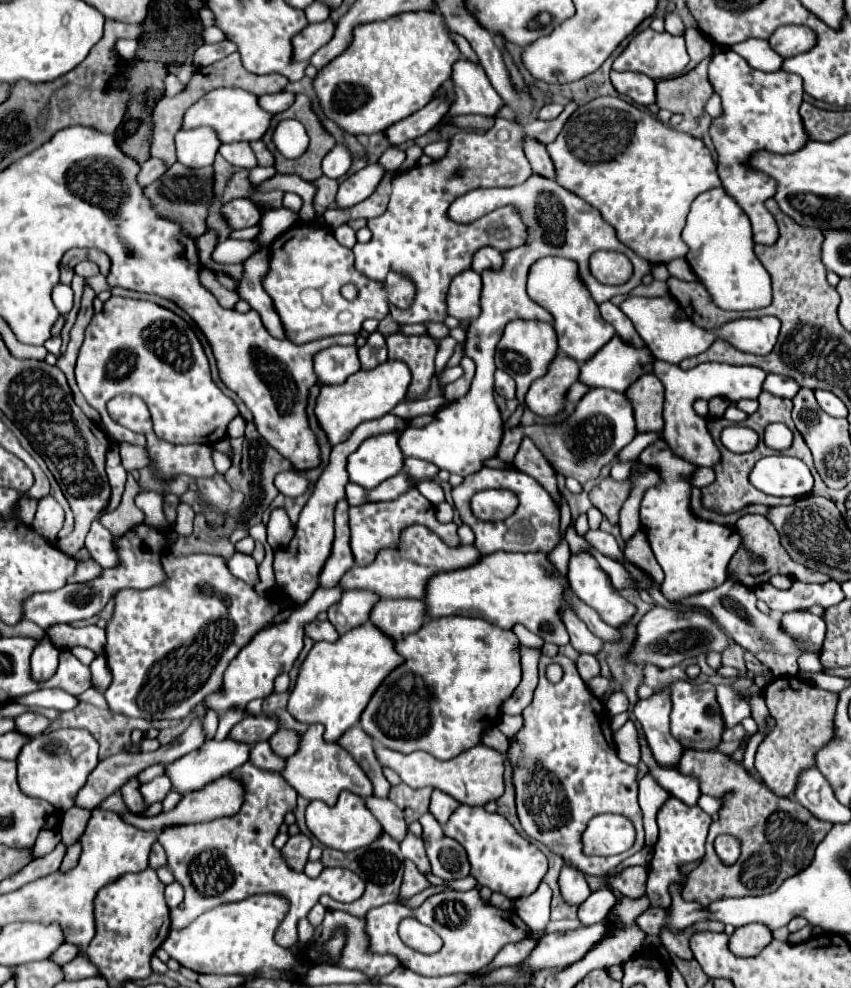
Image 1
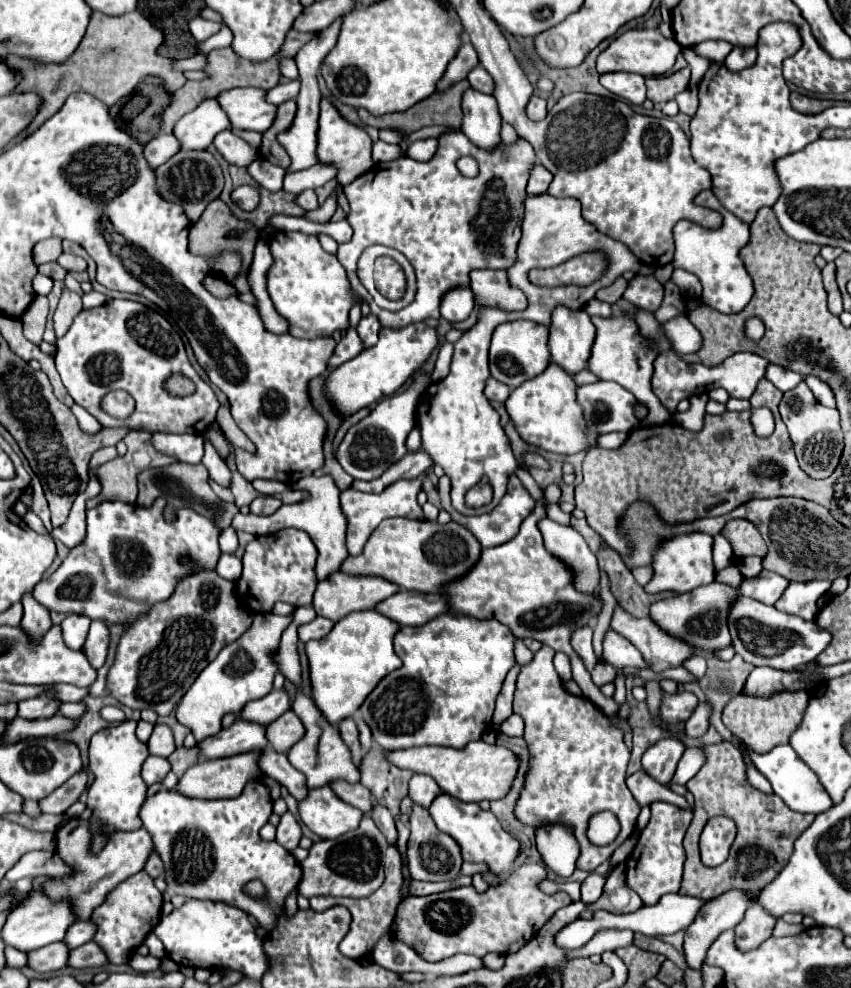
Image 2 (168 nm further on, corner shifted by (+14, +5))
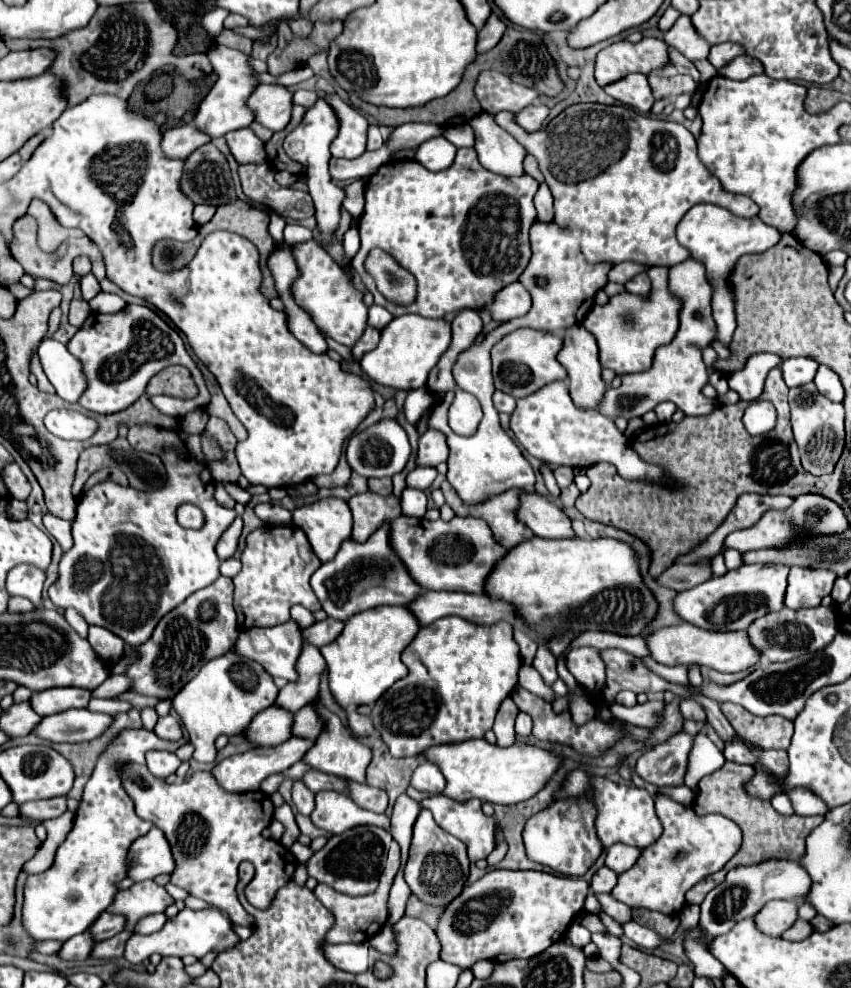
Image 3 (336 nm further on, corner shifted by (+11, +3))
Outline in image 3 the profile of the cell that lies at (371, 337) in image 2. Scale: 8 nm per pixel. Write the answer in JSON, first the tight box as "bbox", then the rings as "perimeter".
{"bbox":[367,305,391,329],"perimeter":[[[371,305],[369,307],[369,319],[367,319],[367,325],[375,327],[375,329],[383,329],[389,321],[391,321],[391,313],[379,305]]]}

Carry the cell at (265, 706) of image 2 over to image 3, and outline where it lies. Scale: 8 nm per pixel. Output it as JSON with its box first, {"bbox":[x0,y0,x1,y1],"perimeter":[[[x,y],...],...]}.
{"bbox":[275,643,325,711],"perimeter":[[[303,643],[303,651],[301,657],[297,661],[297,671],[299,671],[299,679],[295,683],[287,683],[277,699],[275,705],[283,707],[285,711],[299,711],[303,705],[311,703],[317,697],[319,691],[319,675],[325,669],[325,659],[321,657],[319,649]]]}

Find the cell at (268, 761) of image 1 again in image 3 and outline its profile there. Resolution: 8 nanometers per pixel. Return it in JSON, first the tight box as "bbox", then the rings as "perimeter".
{"bbox":[293,779,315,815],"perimeter":[[[301,779],[293,783],[293,803],[297,805],[297,811],[303,815],[311,815],[311,811],[315,807],[315,793],[307,791],[307,787],[303,787]]]}

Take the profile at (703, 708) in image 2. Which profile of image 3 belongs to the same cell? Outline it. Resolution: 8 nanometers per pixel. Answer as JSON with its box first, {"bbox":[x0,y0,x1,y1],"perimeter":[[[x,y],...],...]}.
{"bbox":[637,731,693,785],"perimeter":[[[679,731],[665,743],[649,747],[637,761],[637,773],[653,785],[683,785],[687,755],[693,747],[693,735]]]}

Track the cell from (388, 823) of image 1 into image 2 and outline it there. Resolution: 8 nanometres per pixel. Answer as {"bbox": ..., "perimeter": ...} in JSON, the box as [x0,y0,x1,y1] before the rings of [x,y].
{"bbox":[330,781,372,815],"perimeter":[[[332,781],[330,789],[346,803],[358,807],[360,811],[364,811],[366,815],[372,811],[372,793],[368,793],[368,789],[364,789],[364,785],[356,783],[356,785],[350,785],[348,781]]]}

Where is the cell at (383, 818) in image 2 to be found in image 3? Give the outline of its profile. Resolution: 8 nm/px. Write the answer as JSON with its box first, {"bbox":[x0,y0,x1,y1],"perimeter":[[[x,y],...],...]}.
{"bbox":[349,783,387,813],"perimeter":[[[349,783],[349,797],[363,809],[367,811],[375,811],[375,813],[385,813],[387,809],[387,793],[383,789],[375,789],[375,787],[369,787],[369,785],[361,785],[361,783]]]}

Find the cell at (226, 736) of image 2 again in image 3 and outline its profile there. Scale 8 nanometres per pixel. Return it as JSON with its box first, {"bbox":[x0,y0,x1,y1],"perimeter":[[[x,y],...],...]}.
{"bbox":[243,707,293,747],"perimeter":[[[267,707],[263,713],[255,715],[255,719],[243,731],[243,737],[255,747],[275,747],[291,737],[293,715],[279,709]]]}

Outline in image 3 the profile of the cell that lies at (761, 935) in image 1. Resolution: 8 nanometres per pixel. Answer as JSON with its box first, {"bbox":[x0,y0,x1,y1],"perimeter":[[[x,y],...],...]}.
{"bbox":[753,901,797,937],"perimeter":[[[771,901],[753,917],[755,925],[765,935],[781,937],[781,933],[795,923],[797,907],[795,901]]]}

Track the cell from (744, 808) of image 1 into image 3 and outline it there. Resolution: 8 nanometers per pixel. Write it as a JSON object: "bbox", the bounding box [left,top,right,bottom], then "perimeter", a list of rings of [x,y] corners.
{"bbox":[685,761,823,905],"perimeter":[[[725,761],[725,765],[703,777],[699,781],[699,795],[693,803],[693,811],[697,815],[703,815],[703,813],[719,813],[719,815],[725,815],[729,817],[731,821],[735,821],[741,831],[743,831],[743,845],[741,849],[737,851],[737,855],[717,873],[713,875],[707,875],[705,879],[701,879],[699,883],[695,883],[695,887],[691,887],[685,895],[687,903],[693,905],[701,905],[703,903],[703,897],[715,889],[719,883],[723,883],[727,871],[735,869],[735,867],[743,867],[743,865],[751,865],[751,863],[763,863],[767,859],[799,859],[803,853],[805,853],[805,837],[823,821],[821,815],[817,817],[799,817],[799,815],[779,815],[769,801],[765,799],[759,799],[759,797],[753,797],[747,793],[745,785],[751,781],[753,777],[753,767],[751,765],[739,765],[739,763],[731,763],[731,761]]]}

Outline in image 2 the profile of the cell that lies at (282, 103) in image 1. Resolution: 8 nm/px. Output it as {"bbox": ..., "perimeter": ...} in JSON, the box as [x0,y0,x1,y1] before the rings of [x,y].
{"bbox":[266,81,300,105],"perimeter":[[[290,81],[290,83],[280,83],[280,85],[276,85],[274,89],[268,91],[266,97],[268,97],[270,103],[280,105],[280,103],[284,103],[284,101],[288,101],[288,99],[294,99],[294,97],[298,95],[298,91],[300,91],[300,81]]]}

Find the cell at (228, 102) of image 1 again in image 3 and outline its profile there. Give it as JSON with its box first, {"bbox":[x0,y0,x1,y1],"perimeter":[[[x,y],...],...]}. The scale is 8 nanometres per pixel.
{"bbox":[247,85,291,131],"perimeter":[[[257,85],[251,97],[247,99],[247,107],[255,115],[255,121],[271,131],[281,131],[291,119],[291,91],[283,85]]]}

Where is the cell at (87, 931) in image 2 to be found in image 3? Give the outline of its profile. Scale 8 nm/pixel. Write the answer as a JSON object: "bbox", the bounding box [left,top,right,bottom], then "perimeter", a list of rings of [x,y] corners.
{"bbox":[89,913,125,941],"perimeter":[[[103,913],[99,919],[89,927],[91,937],[97,941],[105,941],[117,933],[121,933],[125,927],[125,917],[123,915],[113,915],[113,913]]]}

